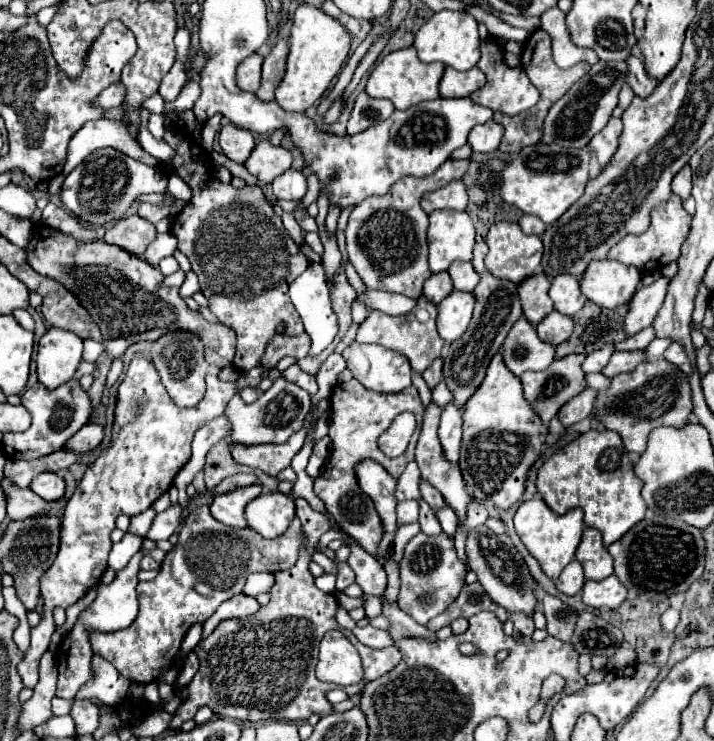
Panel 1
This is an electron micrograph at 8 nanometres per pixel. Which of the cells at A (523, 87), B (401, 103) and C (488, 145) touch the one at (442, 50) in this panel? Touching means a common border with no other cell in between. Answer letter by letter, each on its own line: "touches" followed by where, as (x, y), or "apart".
A: touches (479, 52)
B: touches (426, 62)
C: apart

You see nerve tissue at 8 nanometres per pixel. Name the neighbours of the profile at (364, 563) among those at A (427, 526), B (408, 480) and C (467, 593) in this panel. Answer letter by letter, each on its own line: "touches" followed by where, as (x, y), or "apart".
A: apart
B: apart
C: apart

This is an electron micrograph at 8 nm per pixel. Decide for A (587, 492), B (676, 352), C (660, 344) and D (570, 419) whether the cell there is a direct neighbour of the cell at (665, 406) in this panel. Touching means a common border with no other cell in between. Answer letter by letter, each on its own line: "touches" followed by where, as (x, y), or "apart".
A: touches (621, 440)
B: touches (675, 366)
C: touches (654, 359)
D: touches (595, 401)

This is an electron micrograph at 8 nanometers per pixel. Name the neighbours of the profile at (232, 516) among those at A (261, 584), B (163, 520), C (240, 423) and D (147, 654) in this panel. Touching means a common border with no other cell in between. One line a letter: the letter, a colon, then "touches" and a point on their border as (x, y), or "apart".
A: apart
B: apart
C: apart
D: touches (222, 522)

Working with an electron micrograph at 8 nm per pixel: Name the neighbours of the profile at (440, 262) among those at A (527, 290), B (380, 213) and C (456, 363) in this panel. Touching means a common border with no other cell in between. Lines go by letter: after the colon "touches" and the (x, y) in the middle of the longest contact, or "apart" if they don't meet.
A: apart
B: touches (427, 245)
C: touches (472, 251)

